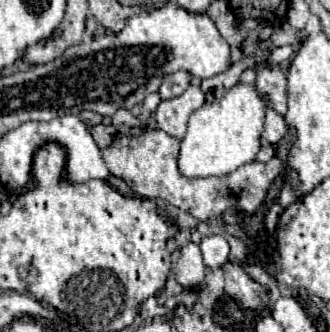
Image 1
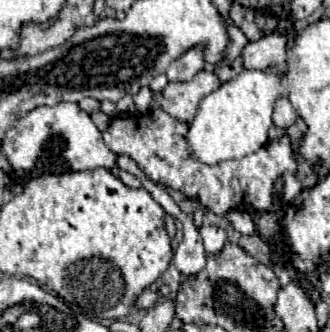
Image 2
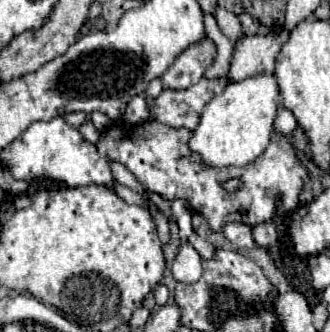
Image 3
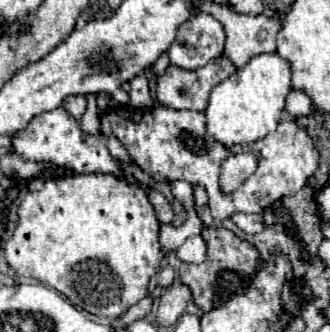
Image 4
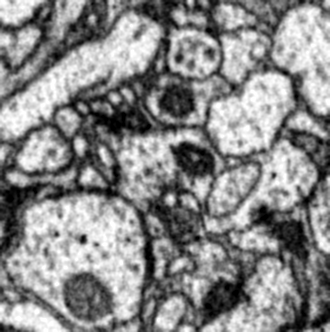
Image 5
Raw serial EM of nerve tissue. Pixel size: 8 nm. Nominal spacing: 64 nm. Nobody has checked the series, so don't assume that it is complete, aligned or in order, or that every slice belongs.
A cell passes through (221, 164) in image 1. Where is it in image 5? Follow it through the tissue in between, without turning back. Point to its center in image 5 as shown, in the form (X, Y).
(247, 122)

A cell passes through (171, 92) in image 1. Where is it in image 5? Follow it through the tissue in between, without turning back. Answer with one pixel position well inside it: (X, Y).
(193, 54)

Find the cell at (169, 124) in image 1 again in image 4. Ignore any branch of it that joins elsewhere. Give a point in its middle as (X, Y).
(177, 89)

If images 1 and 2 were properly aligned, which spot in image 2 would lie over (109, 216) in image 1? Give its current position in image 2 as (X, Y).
(112, 203)

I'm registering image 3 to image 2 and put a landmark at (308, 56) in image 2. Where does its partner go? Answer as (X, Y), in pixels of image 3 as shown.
(302, 65)

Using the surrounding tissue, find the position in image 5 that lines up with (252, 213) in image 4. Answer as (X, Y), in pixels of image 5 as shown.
(246, 229)

